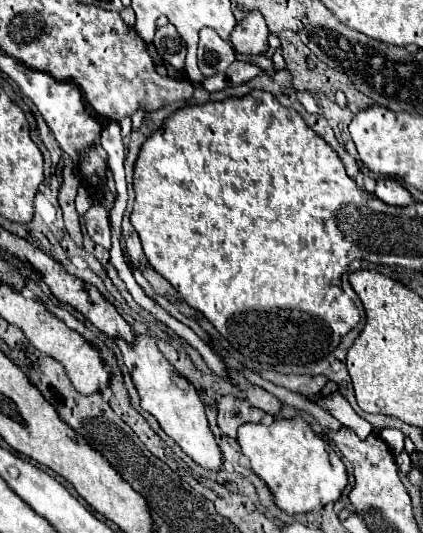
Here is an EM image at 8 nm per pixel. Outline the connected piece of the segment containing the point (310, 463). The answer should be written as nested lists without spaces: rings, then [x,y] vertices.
[[[302,416],[280,418],[272,424],[242,424],[238,444],[250,460],[250,468],[270,488],[276,506],[288,514],[304,514],[336,502],[348,484],[344,462]]]

